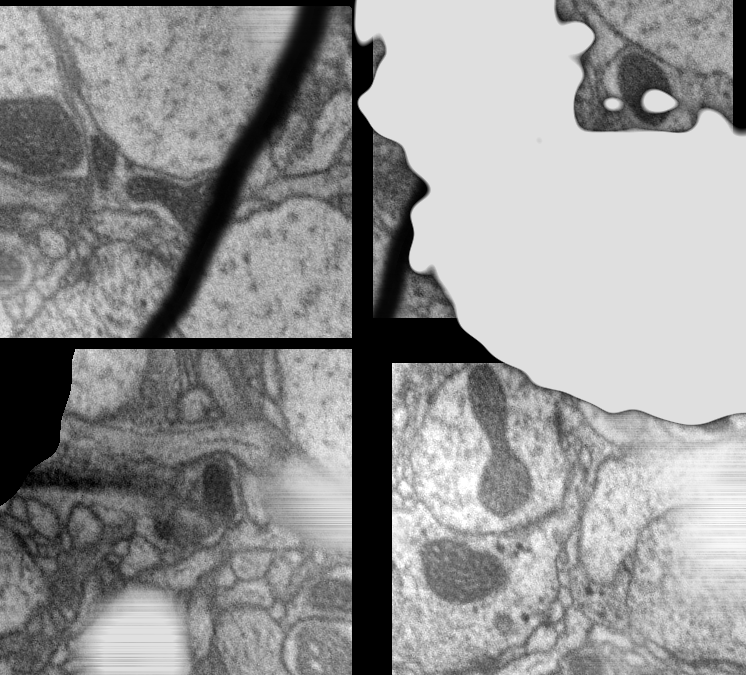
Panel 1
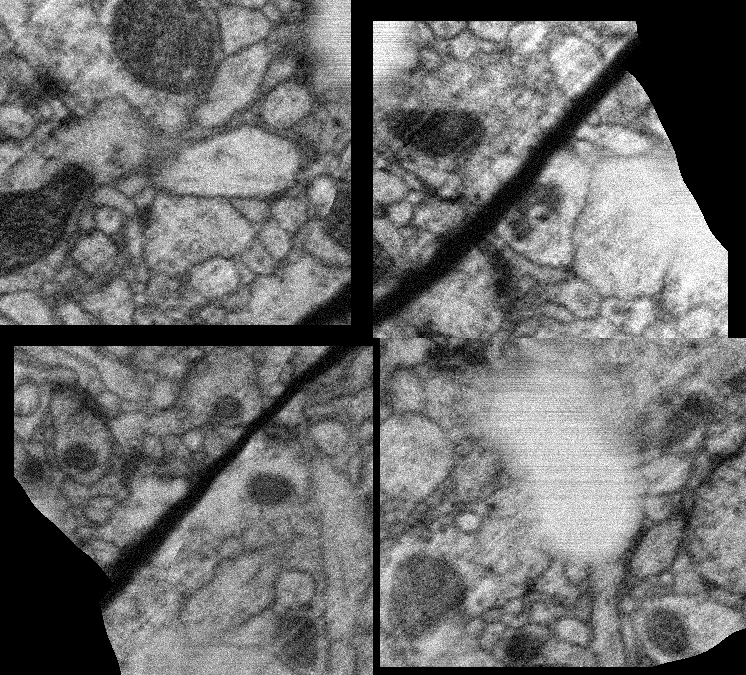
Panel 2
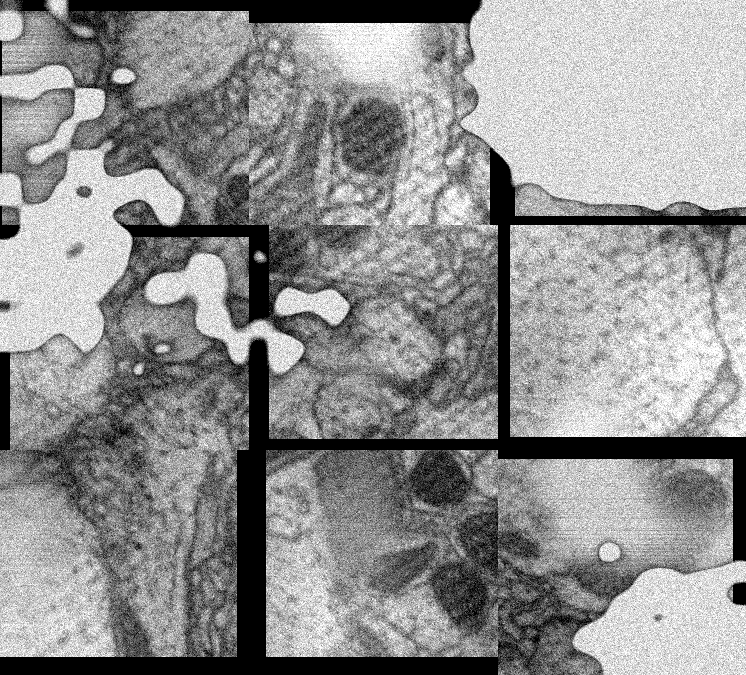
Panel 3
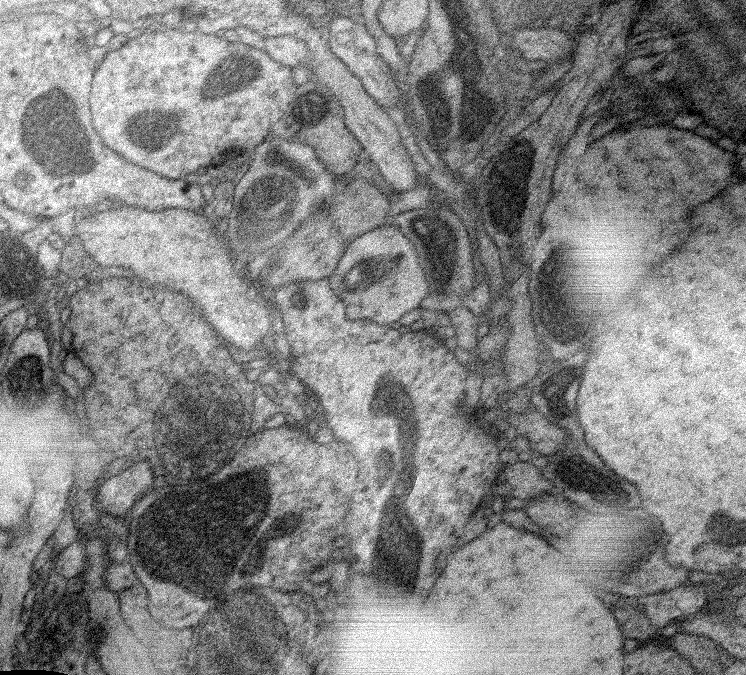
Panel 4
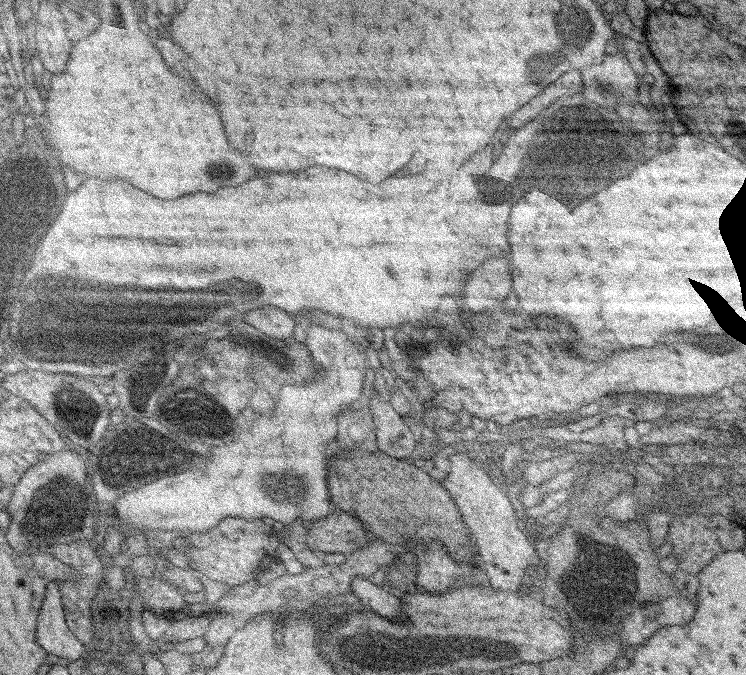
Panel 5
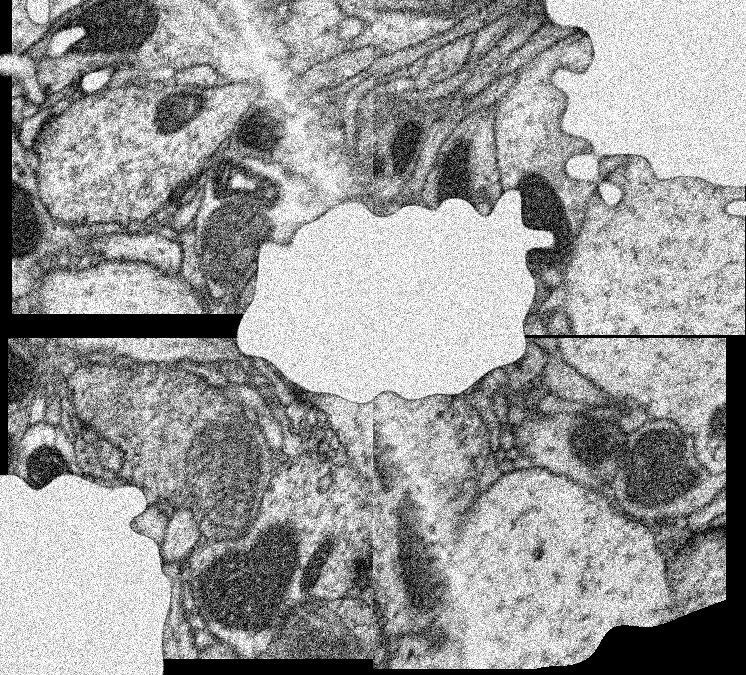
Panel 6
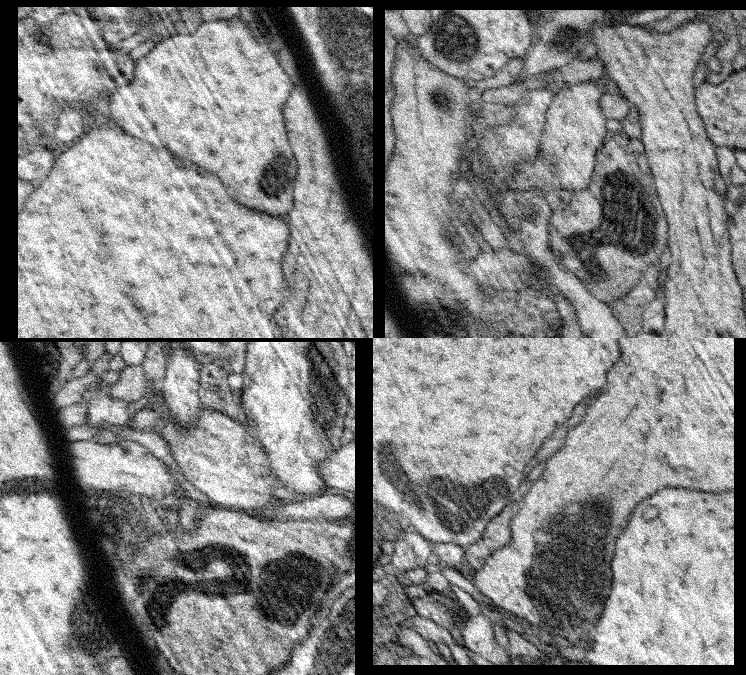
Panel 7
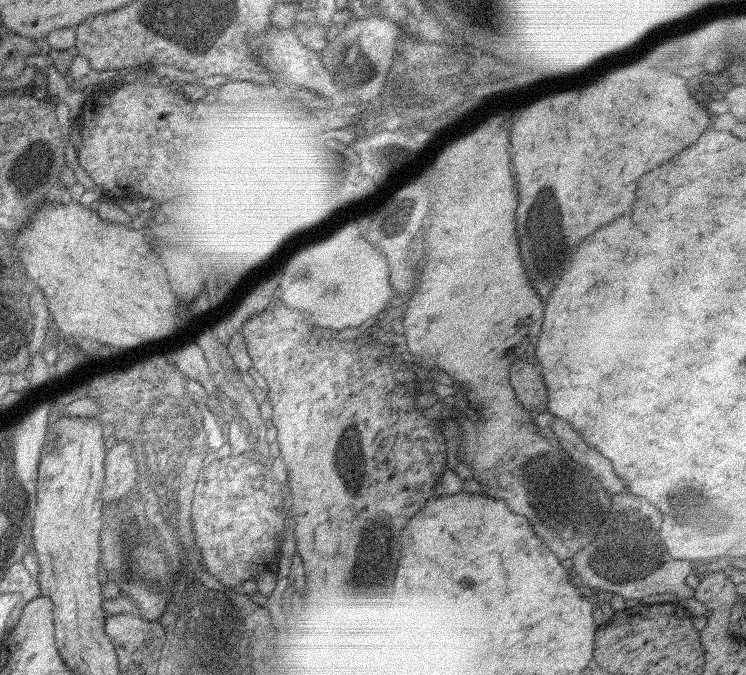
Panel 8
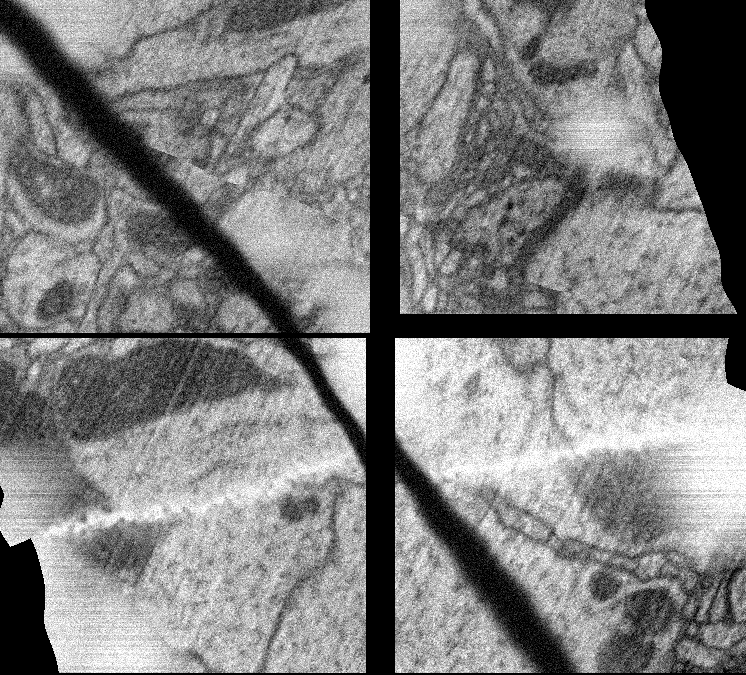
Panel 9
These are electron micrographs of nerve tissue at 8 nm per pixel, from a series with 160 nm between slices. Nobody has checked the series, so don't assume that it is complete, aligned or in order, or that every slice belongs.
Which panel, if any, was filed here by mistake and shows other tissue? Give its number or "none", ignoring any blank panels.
2

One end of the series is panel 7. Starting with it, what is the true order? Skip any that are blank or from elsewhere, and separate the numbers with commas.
7, 9, 5, 3, 8, 6, 4, 1

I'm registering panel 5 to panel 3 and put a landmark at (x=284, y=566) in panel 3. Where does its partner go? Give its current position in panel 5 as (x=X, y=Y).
(x=143, y=233)

